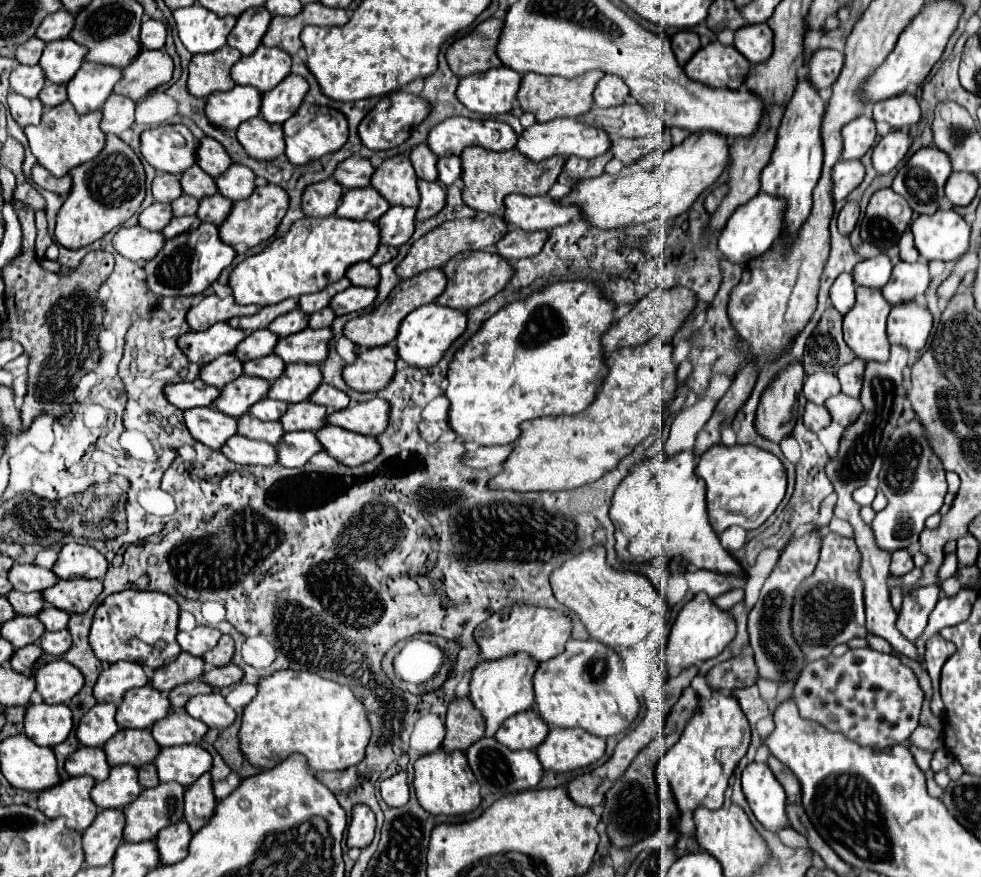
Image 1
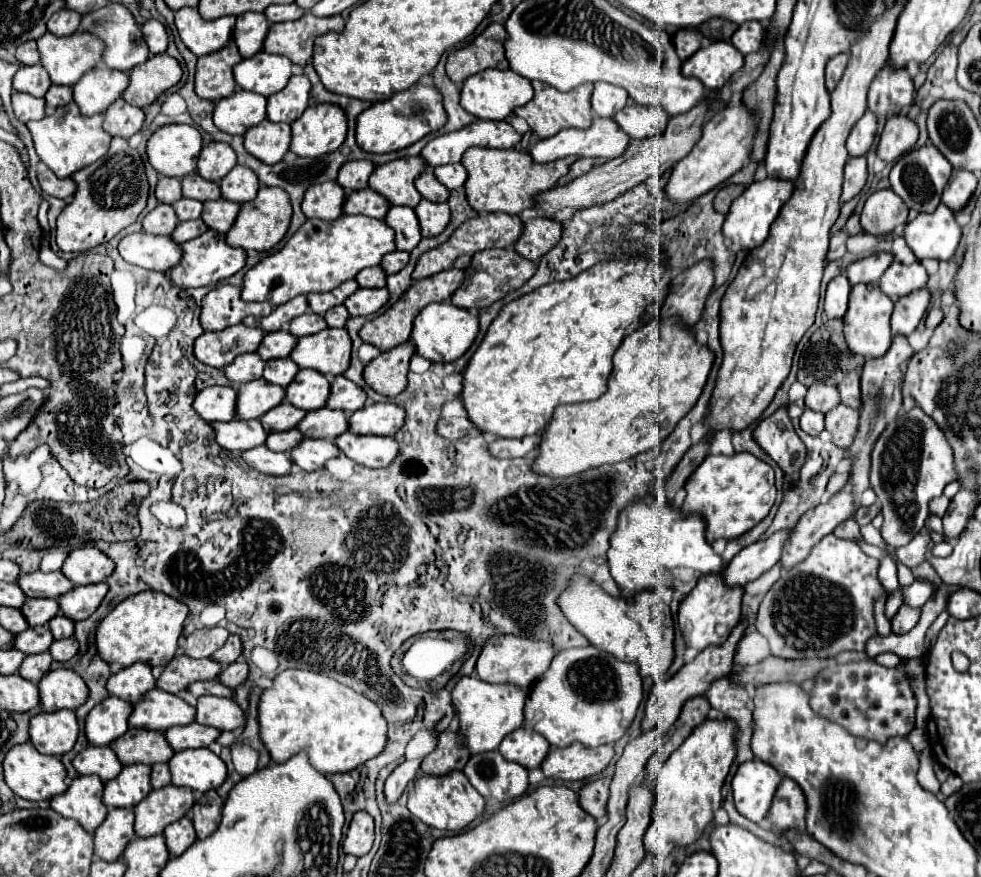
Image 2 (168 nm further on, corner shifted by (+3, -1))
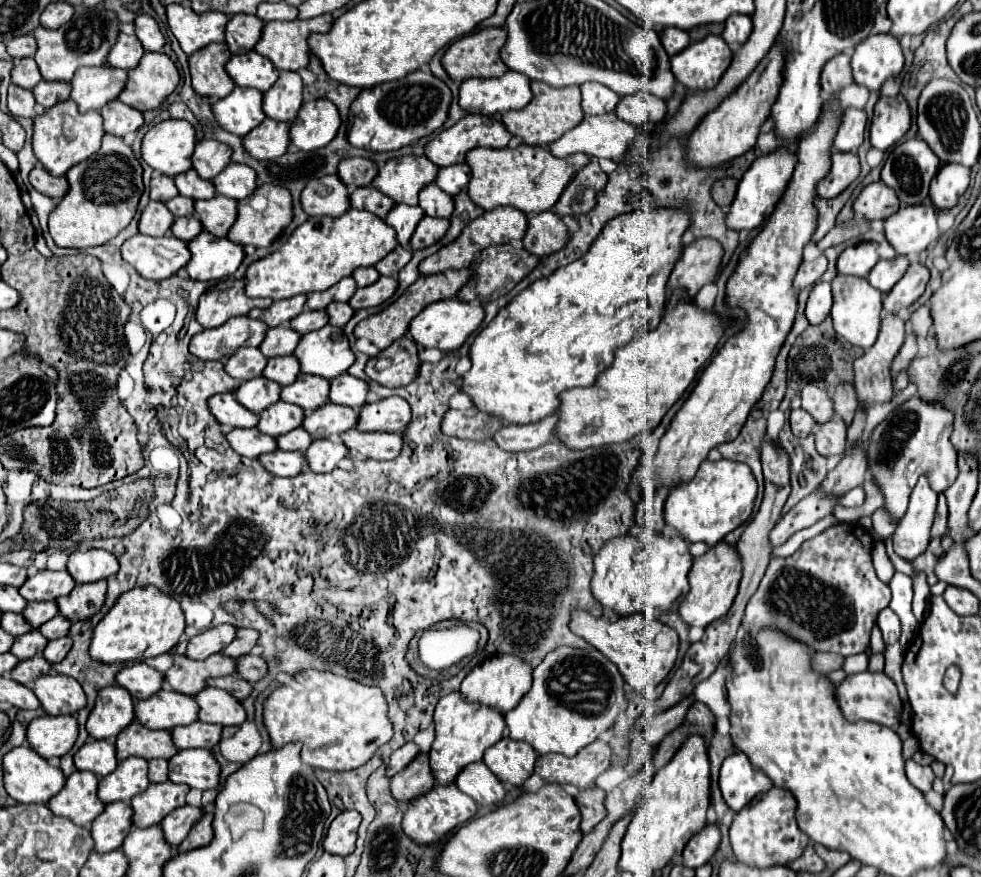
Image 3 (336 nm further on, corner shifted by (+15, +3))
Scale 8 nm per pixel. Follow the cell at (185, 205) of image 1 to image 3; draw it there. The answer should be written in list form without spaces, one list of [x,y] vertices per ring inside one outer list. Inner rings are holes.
[[[175,196],[175,198],[167,200],[165,206],[171,210],[171,214],[173,214],[175,218],[193,214],[193,200],[191,200],[191,198],[185,198],[185,196]]]

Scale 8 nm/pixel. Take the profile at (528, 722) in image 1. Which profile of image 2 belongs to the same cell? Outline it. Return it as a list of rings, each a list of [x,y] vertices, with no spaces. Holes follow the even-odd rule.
[[[523,726],[501,742],[499,752],[501,756],[505,756],[505,760],[517,762],[527,770],[533,770],[533,768],[539,768],[541,762],[545,760],[549,752],[549,742],[545,742],[541,734],[535,734],[533,730],[529,730],[529,726]]]

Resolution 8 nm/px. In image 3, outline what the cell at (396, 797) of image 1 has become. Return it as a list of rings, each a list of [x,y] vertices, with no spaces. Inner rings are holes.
[[[409,742],[409,744],[401,746],[399,750],[395,750],[395,752],[391,754],[391,760],[389,760],[389,764],[387,764],[385,774],[389,774],[389,778],[393,778],[399,770],[403,770],[403,768],[417,756],[417,752],[419,752],[419,746],[413,744],[413,742]]]

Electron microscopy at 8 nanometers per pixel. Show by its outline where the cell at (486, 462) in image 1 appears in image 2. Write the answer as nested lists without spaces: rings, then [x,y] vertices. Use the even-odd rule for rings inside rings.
[[[533,434],[525,438],[499,438],[493,444],[489,444],[489,450],[497,458],[517,458],[517,456],[527,456],[533,454],[539,444],[541,444],[543,434]]]

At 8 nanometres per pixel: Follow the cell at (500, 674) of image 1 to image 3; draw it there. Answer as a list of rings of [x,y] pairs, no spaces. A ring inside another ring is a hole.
[[[459,690],[443,696],[435,708],[437,736],[435,736],[435,742],[431,744],[431,750],[429,750],[429,760],[431,760],[431,768],[433,768],[437,782],[439,784],[453,782],[455,776],[467,764],[481,760],[485,748],[493,746],[495,742],[499,742],[503,738],[505,728],[507,728],[505,718],[499,710],[489,708],[481,702],[465,702],[465,698]]]

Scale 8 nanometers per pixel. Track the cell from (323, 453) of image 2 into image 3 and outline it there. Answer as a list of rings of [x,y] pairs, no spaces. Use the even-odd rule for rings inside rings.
[[[319,438],[319,440],[313,440],[303,454],[313,472],[329,472],[337,466],[341,458],[349,454],[349,450],[347,446],[343,446],[343,442],[331,442],[331,440]]]

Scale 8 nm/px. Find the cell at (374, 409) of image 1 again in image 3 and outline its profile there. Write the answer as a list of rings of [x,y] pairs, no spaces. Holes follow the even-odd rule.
[[[391,396],[377,402],[367,402],[359,410],[359,432],[401,432],[411,418],[409,404],[403,398]]]

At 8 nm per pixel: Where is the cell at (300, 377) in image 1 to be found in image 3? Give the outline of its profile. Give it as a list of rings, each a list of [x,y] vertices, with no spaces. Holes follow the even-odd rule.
[[[299,374],[297,380],[281,388],[281,400],[301,406],[305,412],[317,410],[327,402],[329,382],[313,374]]]

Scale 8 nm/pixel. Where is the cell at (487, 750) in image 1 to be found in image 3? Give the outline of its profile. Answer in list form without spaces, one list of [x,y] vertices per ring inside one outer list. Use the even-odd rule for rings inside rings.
[[[473,762],[459,772],[455,780],[457,788],[471,796],[479,804],[499,804],[505,798],[505,786],[483,762]]]

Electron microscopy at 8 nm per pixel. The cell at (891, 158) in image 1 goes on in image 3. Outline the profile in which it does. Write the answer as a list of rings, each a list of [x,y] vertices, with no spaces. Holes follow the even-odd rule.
[[[901,94],[889,98],[881,96],[875,104],[875,114],[869,128],[871,146],[877,150],[887,150],[897,144],[911,126],[911,114],[905,98]]]

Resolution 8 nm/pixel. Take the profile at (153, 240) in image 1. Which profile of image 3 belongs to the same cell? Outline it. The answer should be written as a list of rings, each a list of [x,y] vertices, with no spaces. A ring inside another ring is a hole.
[[[135,234],[123,242],[121,256],[147,280],[169,278],[191,258],[187,244],[171,234],[161,238]]]

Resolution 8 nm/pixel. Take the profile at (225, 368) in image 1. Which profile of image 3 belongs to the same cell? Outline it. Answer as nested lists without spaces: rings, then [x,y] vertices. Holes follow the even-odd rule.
[[[241,348],[229,358],[225,372],[237,380],[251,380],[255,376],[261,376],[265,362],[267,356],[263,356],[259,348]]]

